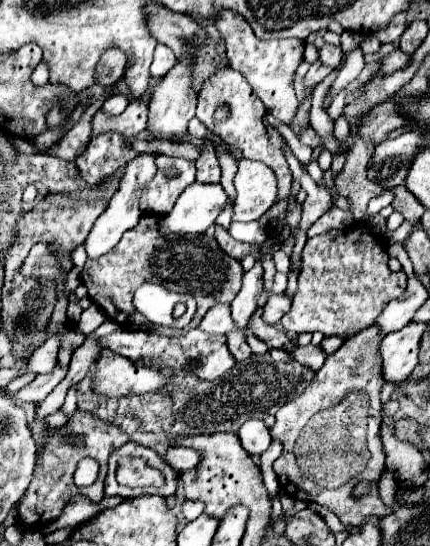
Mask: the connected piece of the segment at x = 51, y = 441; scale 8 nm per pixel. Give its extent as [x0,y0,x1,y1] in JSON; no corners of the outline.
[18,411,130,529]

